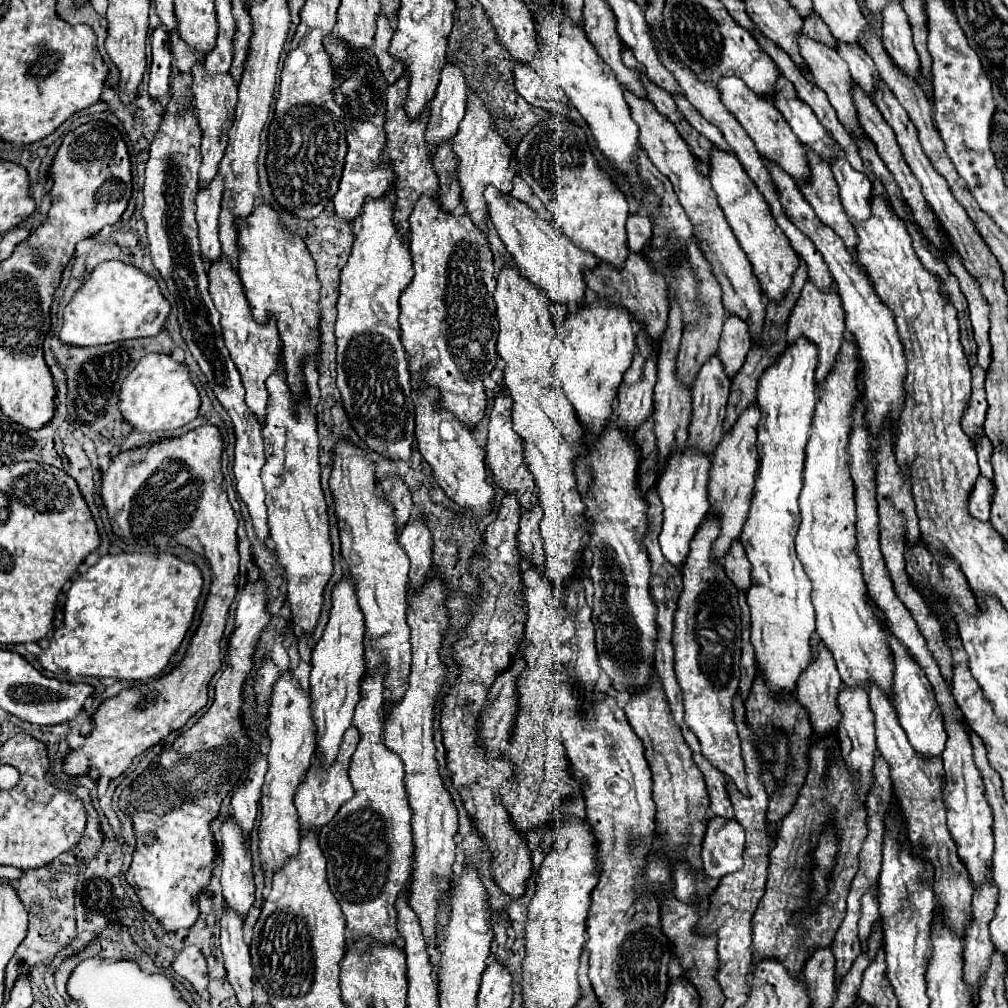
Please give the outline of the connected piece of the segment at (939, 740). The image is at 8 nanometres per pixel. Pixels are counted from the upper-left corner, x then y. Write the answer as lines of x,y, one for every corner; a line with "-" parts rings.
884,625
886,635
890,637
890,647
894,653
894,707
898,713
898,721
902,725
902,729
906,731
906,737
910,741
910,745
916,749
916,753
924,759
928,757
940,757
946,745
946,731
944,731
944,723
942,723
942,715
940,715
940,707
936,703
934,691
930,687
930,681
926,679
924,671
920,669
918,663
912,661
912,657
906,653
906,647
888,631
888,627

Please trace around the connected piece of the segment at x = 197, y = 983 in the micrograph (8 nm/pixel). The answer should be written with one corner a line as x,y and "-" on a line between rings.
184,947
180,951
180,955
174,959
172,969
176,971
176,975
186,979
196,989
198,995
206,991
208,969
206,969
206,961
204,961
202,953
196,947

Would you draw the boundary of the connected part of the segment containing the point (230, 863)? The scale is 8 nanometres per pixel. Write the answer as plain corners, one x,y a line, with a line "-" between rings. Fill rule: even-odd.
232,813
224,819
220,827
220,855
222,855
222,889
226,903
246,919
248,909
254,903
254,879
252,879
252,859
244,845
244,835
240,825
234,821

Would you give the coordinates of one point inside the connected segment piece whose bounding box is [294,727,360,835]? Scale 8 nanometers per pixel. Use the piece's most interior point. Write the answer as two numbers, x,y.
322,793

